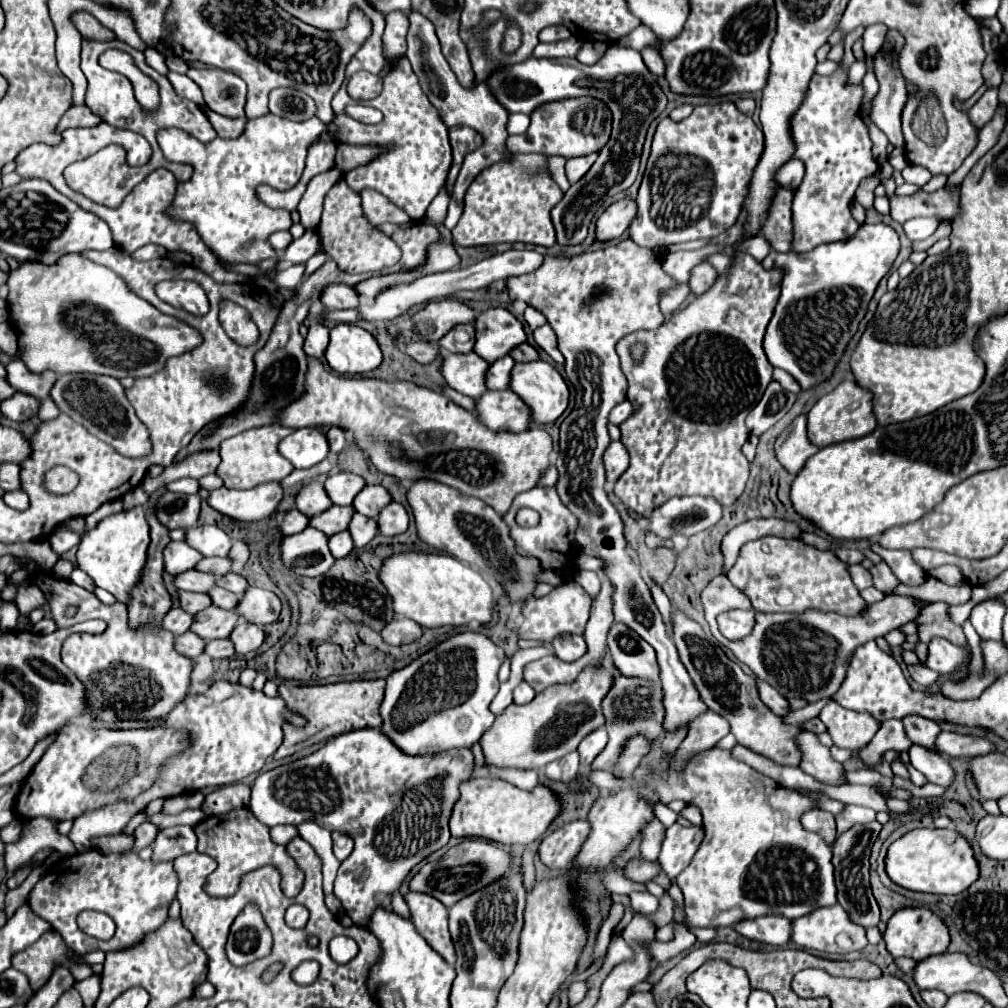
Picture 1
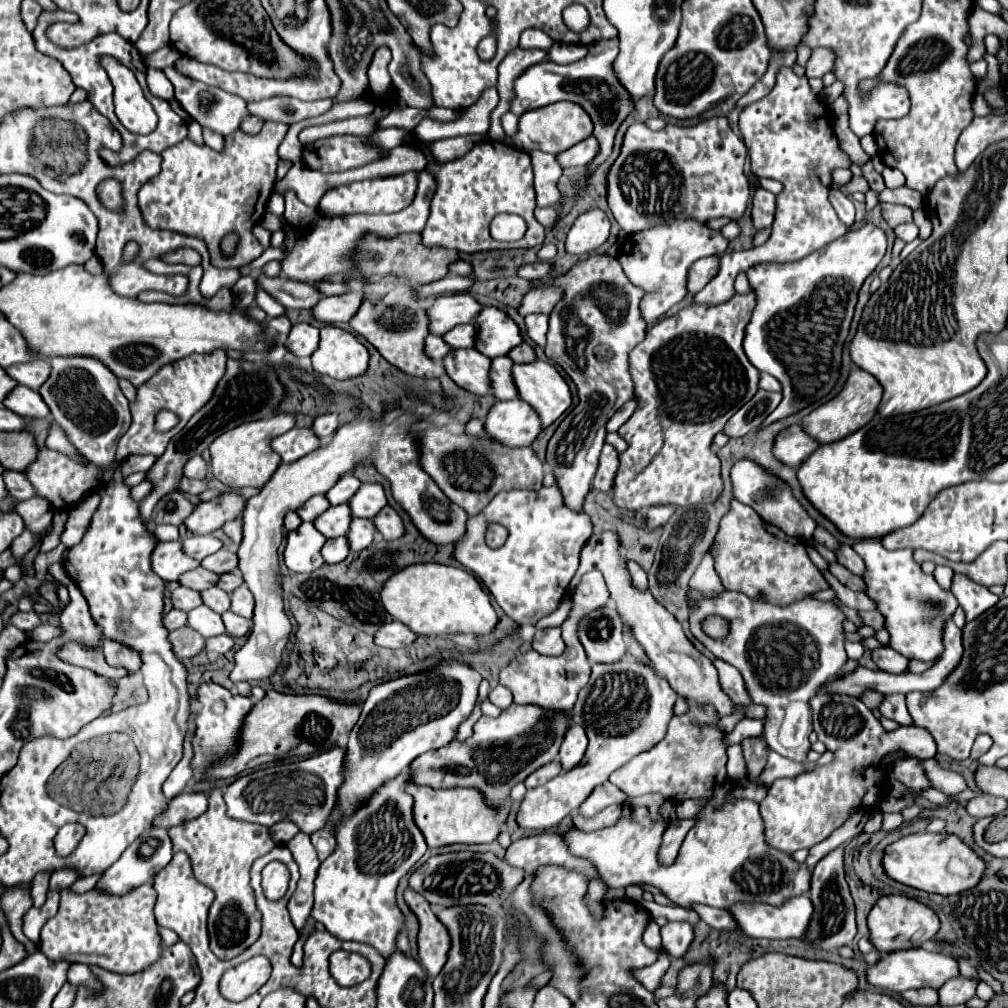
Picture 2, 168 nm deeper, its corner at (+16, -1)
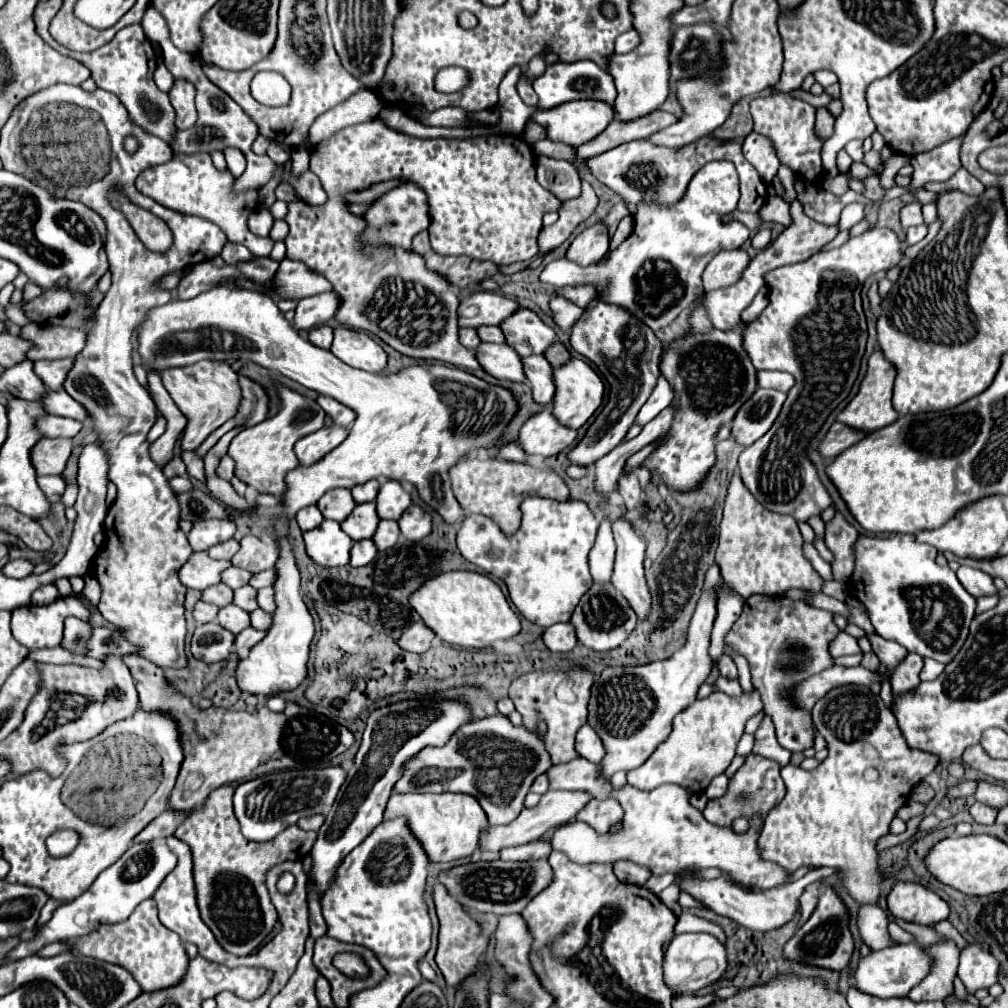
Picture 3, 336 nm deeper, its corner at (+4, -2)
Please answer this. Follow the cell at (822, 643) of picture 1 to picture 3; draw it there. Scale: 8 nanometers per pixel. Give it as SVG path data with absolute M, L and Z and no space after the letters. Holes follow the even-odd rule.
M754 594L744 602L740 618L734 622L730 632L724 636L724 644L730 646L734 652L742 654L748 664L750 664L750 674L752 674L752 684L760 692L762 702L764 702L764 712L772 718L776 726L776 738L778 742L790 750L790 752L804 752L814 746L814 722L812 714L806 708L800 708L788 694L790 686L800 684L802 680L824 672L826 668L834 666L834 658L828 652L830 642L840 634L838 626L834 624L834 614L828 610L814 608L806 602L794 602L784 596L764 596L764 594Z

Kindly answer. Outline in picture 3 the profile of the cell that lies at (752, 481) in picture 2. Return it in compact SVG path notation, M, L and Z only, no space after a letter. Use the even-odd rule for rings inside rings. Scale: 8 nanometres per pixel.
M874 226L862 236L850 238L844 246L836 250L818 252L816 256L810 256L808 262L780 266L764 274L766 286L770 290L770 304L744 330L744 348L758 370L790 372L796 378L796 384L788 392L784 408L780 410L780 416L776 418L772 428L752 446L744 448L744 452L740 454L738 468L744 486L770 512L790 514L796 522L808 522L808 518L820 516L822 510L832 504L828 492L818 480L816 468L810 464L810 460L804 454L804 446L808 438L816 434L818 428L824 424L826 416L850 394L854 380L858 376L868 332L864 324L864 312L858 312L862 308L862 300L856 294L856 290L868 280L868 276L872 276L874 272L890 270L900 262L900 258L902 258L902 250L896 232L890 228Z

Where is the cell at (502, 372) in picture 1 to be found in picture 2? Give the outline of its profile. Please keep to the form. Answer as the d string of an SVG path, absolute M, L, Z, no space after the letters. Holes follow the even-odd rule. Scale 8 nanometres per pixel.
M496 357L492 359L492 389L496 399L516 399L520 397L516 391L516 385L512 385L512 359L510 357Z

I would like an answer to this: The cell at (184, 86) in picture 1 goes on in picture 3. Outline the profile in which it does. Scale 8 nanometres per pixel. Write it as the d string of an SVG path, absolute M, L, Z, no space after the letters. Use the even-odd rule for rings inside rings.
M160 64L154 72L154 82L162 92L170 92L170 88L174 84L174 76L168 72L168 68L164 64Z

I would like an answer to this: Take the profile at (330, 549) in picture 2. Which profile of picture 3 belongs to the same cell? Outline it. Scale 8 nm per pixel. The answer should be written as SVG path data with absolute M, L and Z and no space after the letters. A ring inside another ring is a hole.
M372 540L354 542L352 552L350 552L350 566L364 566L364 564L372 562L374 556L376 556L376 546Z

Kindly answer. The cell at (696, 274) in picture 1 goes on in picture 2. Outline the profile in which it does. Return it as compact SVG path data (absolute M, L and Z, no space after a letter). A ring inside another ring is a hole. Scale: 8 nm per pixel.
M710 255L704 259L698 259L692 267L690 267L690 275L688 275L688 291L694 295L698 293L718 271L718 257Z

